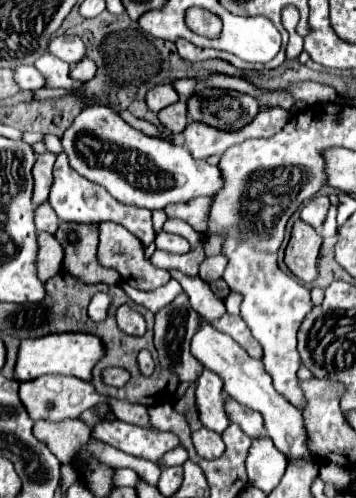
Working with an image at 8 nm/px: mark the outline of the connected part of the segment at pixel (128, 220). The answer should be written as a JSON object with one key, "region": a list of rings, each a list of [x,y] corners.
{"region":[[[58,154],[58,158],[56,158],[54,182],[52,182],[52,188],[50,188],[48,202],[54,208],[56,216],[64,222],[84,222],[84,224],[116,222],[116,224],[124,226],[128,232],[132,232],[142,242],[144,248],[148,248],[156,238],[156,232],[152,228],[152,212],[150,210],[128,206],[128,204],[122,204],[122,202],[114,200],[102,186],[86,180],[76,170],[72,170],[72,166],[68,164],[68,158],[64,154]]]}

